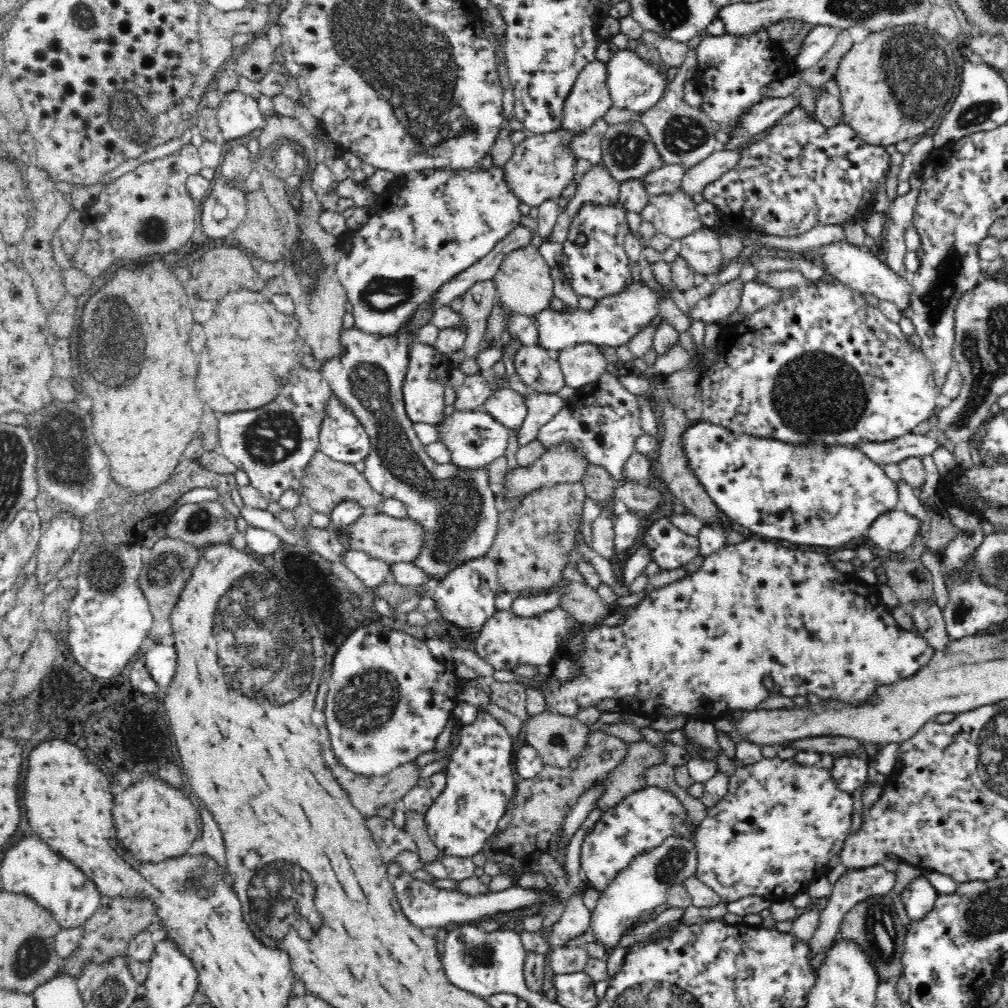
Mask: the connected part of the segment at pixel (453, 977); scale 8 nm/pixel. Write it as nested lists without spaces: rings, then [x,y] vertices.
[[[456,924],[447,928],[446,950],[442,954],[442,964],[448,980],[480,998],[488,998],[498,993],[512,993],[518,998],[532,1000],[532,991],[525,983],[524,965],[528,956],[518,932],[494,930],[483,932],[478,924]]]

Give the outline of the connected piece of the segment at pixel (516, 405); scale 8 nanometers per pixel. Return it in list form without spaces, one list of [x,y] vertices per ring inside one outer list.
[[[499,387],[493,392],[492,397],[486,400],[483,410],[494,417],[506,429],[520,430],[528,411],[524,398],[511,388]]]

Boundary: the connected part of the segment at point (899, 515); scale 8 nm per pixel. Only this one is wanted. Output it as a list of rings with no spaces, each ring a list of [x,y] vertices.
[[[898,508],[886,511],[872,523],[866,536],[883,553],[902,553],[912,547],[921,526],[916,517]]]

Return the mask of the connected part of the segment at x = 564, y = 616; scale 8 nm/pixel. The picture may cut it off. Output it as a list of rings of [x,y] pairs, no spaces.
[[[562,607],[530,618],[520,617],[512,609],[496,611],[480,629],[475,640],[475,652],[479,658],[487,660],[495,670],[513,672],[516,666],[522,664],[544,666],[552,662],[556,650],[562,649],[562,642],[568,640],[572,632],[576,632],[580,626],[581,624]]]

